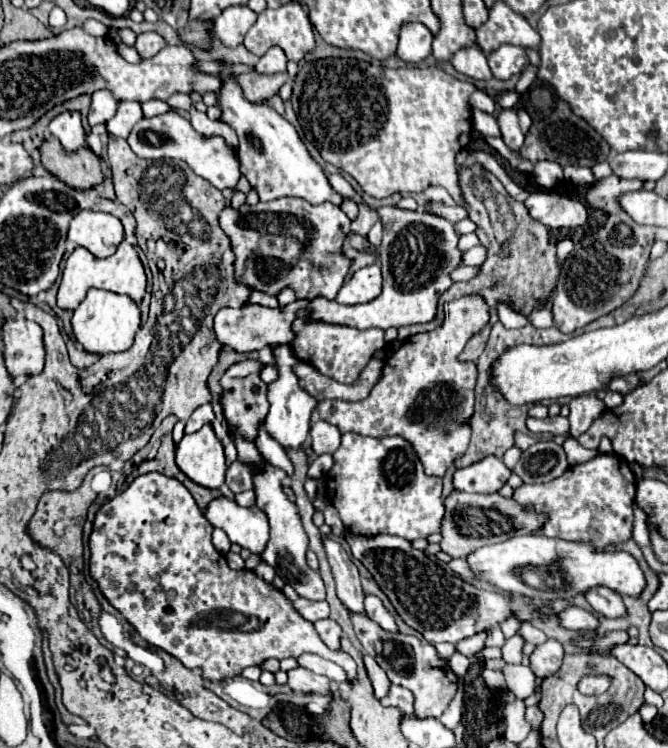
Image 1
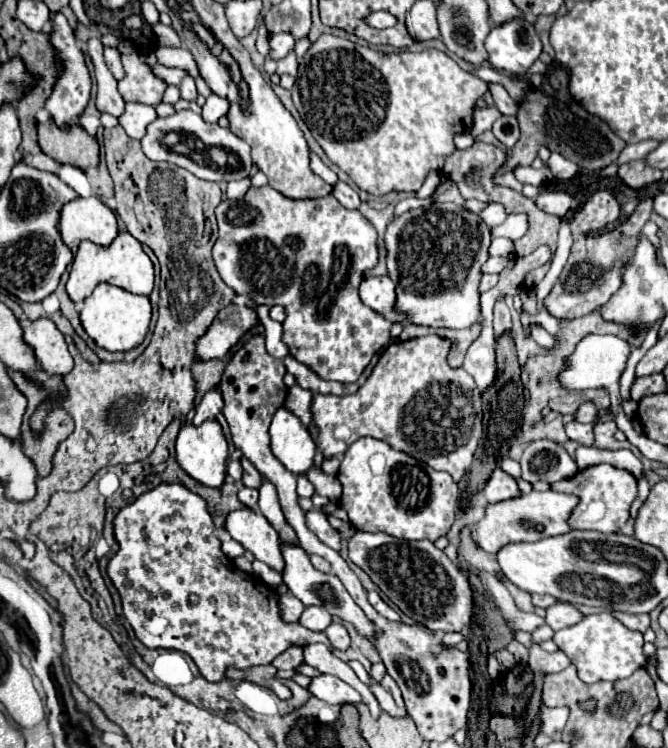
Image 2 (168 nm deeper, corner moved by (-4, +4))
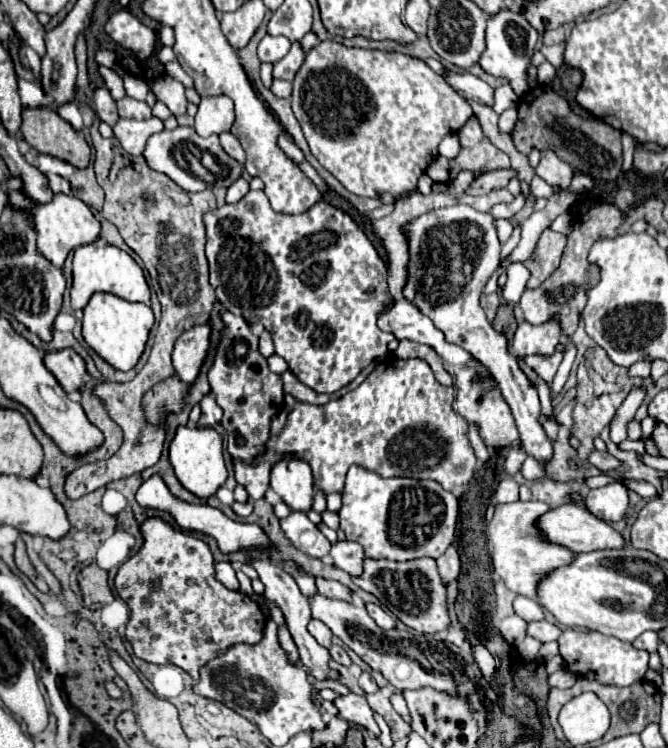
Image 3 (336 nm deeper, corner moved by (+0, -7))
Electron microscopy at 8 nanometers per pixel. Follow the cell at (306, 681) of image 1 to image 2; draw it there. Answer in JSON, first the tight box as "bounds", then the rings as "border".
{"bounds":[308,675,362,705],"border":[[[332,675],[314,677],[308,691],[330,705],[346,705],[346,703],[356,705],[362,701],[358,691],[354,691],[348,683],[340,681],[338,677],[332,677]]]}

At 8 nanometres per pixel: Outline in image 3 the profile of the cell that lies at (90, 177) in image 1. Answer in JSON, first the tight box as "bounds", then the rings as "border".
{"bounds":[20,110,90,168],"border":[[[24,110],[20,130],[24,140],[40,154],[64,160],[74,168],[86,168],[90,162],[88,142],[66,120],[62,120],[56,110]]]}

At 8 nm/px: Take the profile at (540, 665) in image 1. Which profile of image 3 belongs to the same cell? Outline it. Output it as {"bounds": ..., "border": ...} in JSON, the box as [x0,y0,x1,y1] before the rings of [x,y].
{"bounds":[548,670,576,688],"border":[[[558,670],[548,676],[548,684],[554,688],[570,688],[576,682],[576,676],[568,670]]]}

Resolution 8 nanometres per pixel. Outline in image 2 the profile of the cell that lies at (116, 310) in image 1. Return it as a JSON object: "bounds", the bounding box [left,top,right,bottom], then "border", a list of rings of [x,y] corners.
{"bounds":[80,283,152,351],"border":[[[100,283],[90,297],[84,299],[84,307],[80,311],[80,321],[86,329],[86,333],[106,351],[130,351],[138,347],[150,327],[152,317],[152,305],[146,295],[134,295],[120,287]]]}

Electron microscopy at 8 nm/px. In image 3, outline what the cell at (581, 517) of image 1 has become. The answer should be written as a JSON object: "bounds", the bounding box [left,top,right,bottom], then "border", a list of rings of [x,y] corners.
{"bounds":[586,482,630,522],"border":[[[620,482],[606,484],[602,488],[590,490],[586,496],[586,508],[604,522],[618,522],[626,516],[630,506],[628,490]]]}

